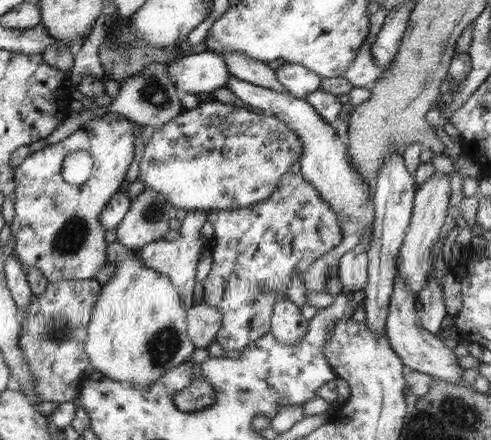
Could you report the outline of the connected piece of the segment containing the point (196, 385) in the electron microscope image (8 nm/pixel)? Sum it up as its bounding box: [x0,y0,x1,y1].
[173,375,215,412]

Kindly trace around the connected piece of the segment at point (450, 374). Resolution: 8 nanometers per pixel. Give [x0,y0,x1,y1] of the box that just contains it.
[385,272,470,386]

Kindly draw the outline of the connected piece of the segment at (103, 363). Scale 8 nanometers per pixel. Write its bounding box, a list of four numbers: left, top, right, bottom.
[85,249,195,386]

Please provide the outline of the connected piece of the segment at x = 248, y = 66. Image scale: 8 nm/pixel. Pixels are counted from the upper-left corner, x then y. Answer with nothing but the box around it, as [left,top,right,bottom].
[222,52,287,92]

